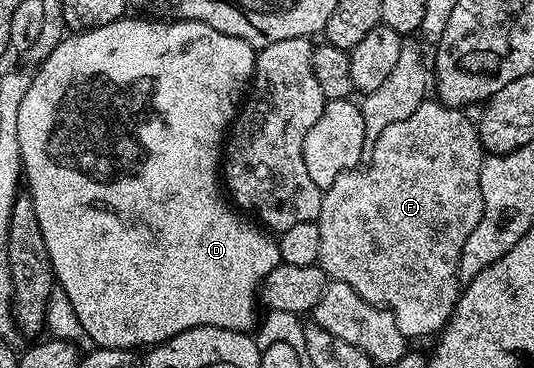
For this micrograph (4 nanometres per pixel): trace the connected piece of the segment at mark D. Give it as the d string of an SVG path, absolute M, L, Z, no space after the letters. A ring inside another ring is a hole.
M123 17L90 31L67 34L62 43L52 49L50 56L37 64L32 85L28 85L28 93L24 93L24 101L20 101L20 113L16 113L16 137L20 137L24 183L30 186L28 194L36 209L36 221L40 221L44 245L48 245L48 257L52 261L57 286L72 301L73 312L84 327L86 339L92 341L94 347L121 351L134 347L149 349L193 327L249 332L256 323L254 314L258 311L258 315L260 311L264 277L278 267L282 258L277 238L235 210L224 194L220 182L220 160L224 155L224 140L254 78L255 48L248 41L240 41L240 37L228 37L228 33L220 33L208 25L187 19L155 21L150 17L130 18Z

